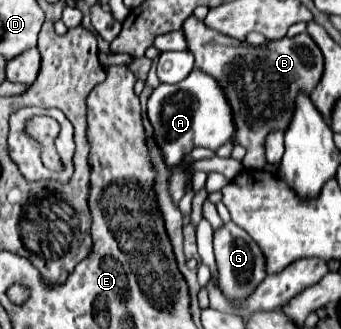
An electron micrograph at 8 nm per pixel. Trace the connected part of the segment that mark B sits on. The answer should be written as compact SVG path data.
M195 16L185 20L183 32L187 32L187 50L195 54L195 68L215 78L227 96L235 124L233 140L247 150L243 166L247 170L261 170L265 166L265 138L275 130L285 132L291 124L297 96L311 94L319 84L325 70L323 52L307 32L293 38L267 40L263 46L251 46L211 30Z

